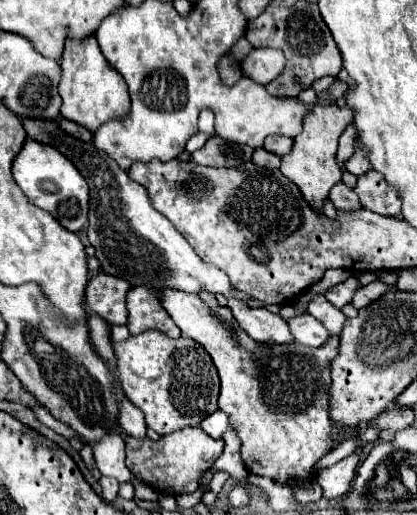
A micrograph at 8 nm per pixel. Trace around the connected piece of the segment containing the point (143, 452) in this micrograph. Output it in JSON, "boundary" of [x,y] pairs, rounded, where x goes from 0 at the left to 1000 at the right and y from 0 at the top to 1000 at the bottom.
{"boundary":[[[446,831],[412,843],[388,847],[379,858],[360,850],[317,850],[302,847],[302,905],[321,924],[336,924],[350,940],[360,940],[384,959],[456,959],[475,951],[475,932],[484,920],[518,897],[518,889],[537,874],[537,854],[504,850],[484,831]]]}

